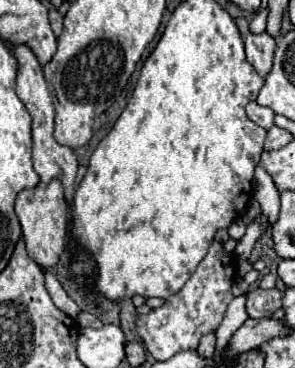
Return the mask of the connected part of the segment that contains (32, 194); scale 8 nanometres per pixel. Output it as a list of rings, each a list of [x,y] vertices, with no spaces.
[[[54,179],[46,187],[34,187],[24,189],[16,199],[16,215],[22,225],[26,251],[32,261],[36,261],[42,269],[54,267],[60,261],[60,255],[64,253],[68,245],[68,205],[64,201],[62,185]]]

